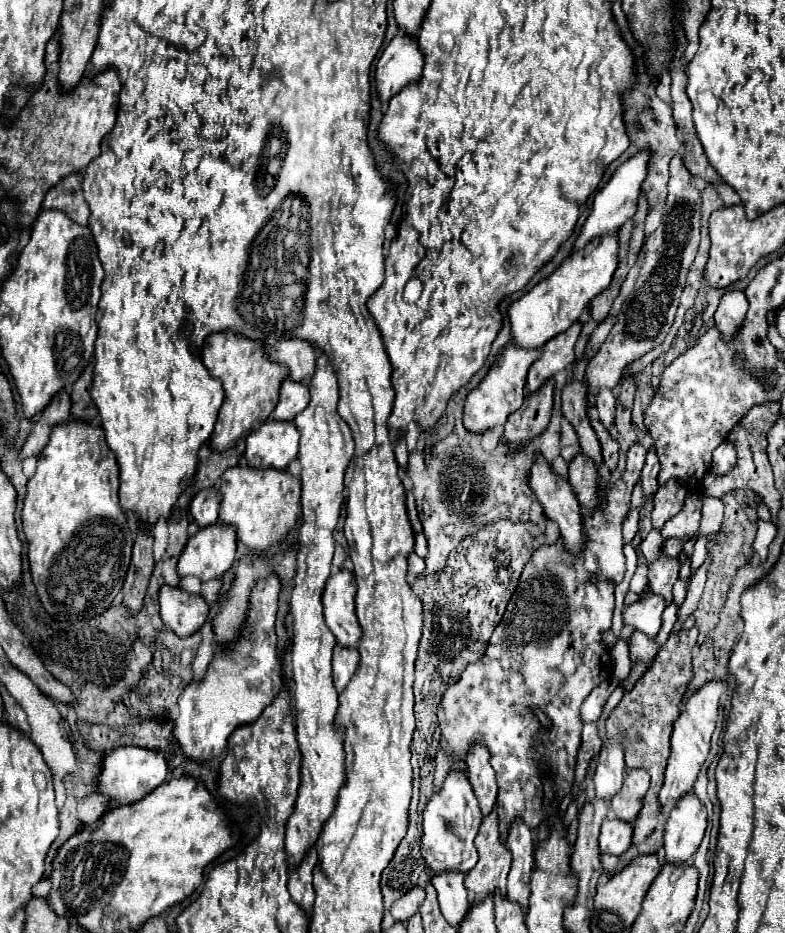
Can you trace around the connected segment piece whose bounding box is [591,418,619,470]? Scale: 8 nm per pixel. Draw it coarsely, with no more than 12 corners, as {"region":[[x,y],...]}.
{"region":[[591,418],[603,450],[607,468],[617,466],[619,444],[609,436],[607,428]]}

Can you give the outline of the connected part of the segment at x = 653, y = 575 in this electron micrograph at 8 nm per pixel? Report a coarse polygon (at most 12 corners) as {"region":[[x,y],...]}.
{"region":[[661,554],[649,564],[651,590],[671,604],[679,558]]}

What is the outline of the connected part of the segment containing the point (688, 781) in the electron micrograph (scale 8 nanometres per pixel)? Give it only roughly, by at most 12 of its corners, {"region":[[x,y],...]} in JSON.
{"region":[[725,680],[693,692],[673,722],[659,792],[665,814],[709,754]]}

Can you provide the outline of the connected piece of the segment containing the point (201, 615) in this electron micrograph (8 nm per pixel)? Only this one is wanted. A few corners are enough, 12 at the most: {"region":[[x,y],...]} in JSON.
{"region":[[163,586],[161,618],[177,636],[209,620],[199,594]]}

